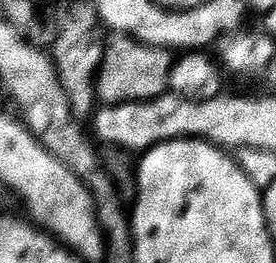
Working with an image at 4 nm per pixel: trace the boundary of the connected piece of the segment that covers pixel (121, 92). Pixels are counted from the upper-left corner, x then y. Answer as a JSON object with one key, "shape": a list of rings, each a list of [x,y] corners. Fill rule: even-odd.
{"shape":[[[112,35],[104,46],[104,58],[96,75],[96,95],[101,106],[125,105],[131,101],[153,101],[169,92],[168,80],[174,53],[171,49],[150,47],[134,37]]]}

